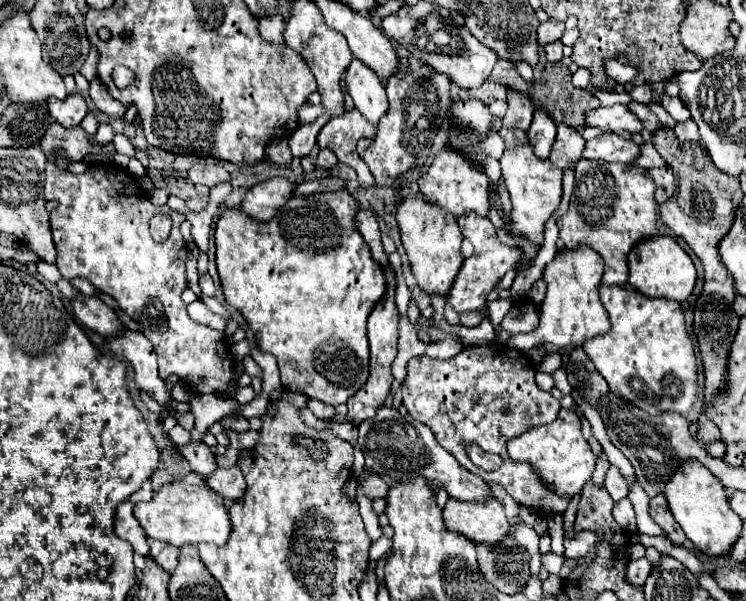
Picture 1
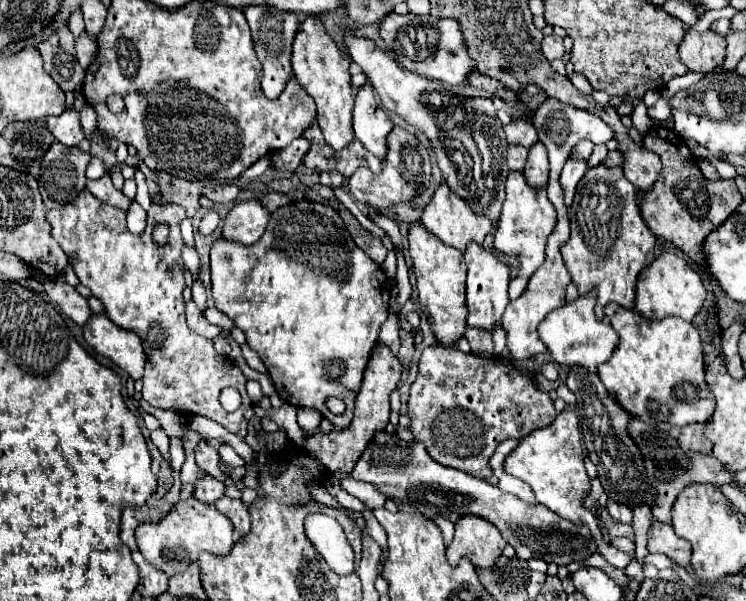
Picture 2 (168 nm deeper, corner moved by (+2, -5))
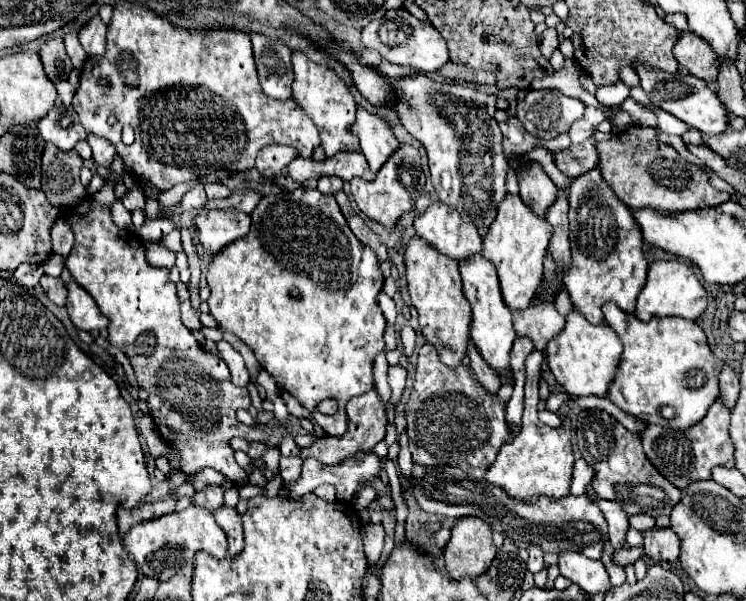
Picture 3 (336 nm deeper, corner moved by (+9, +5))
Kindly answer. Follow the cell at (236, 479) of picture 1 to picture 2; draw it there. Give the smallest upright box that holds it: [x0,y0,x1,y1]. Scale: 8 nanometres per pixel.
[214,496,250,536]

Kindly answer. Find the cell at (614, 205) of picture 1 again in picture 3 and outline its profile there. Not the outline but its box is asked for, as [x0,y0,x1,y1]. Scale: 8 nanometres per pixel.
[563,168,647,326]

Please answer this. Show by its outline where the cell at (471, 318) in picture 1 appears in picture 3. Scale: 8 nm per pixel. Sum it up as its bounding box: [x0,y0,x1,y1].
[469,342,499,392]

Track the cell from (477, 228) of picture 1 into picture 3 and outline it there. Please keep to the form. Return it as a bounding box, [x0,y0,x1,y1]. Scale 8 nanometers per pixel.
[459,254,515,382]

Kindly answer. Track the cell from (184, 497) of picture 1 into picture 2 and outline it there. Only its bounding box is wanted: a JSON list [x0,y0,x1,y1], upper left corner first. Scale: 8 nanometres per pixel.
[136,496,234,576]

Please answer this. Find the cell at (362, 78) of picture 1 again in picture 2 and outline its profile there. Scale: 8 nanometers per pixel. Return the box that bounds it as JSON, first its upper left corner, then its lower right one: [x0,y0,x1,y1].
[354,82,392,160]

